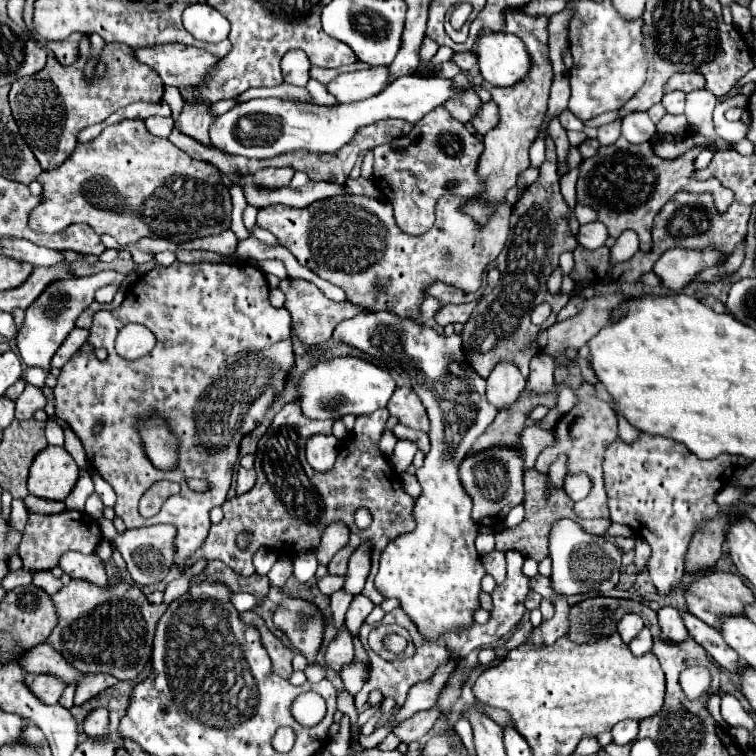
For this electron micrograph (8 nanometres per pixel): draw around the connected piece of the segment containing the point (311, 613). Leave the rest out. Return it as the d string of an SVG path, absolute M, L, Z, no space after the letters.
M283 598L275 608L273 626L283 632L289 644L309 662L315 660L323 644L325 618L313 602L301 598Z

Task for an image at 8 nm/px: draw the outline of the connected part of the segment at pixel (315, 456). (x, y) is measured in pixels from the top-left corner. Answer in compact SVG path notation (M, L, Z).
M315 434L307 440L307 462L313 466L313 470L325 472L331 470L337 458L337 448L339 448L339 440L329 434Z

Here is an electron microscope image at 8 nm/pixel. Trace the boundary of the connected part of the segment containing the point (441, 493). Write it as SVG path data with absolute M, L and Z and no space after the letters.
M361 312L349 320L343 320L333 330L333 338L353 348L359 348L381 362L389 362L389 370L393 374L399 374L403 380L411 382L431 420L431 450L425 458L423 468L417 470L417 480L423 488L423 494L415 502L417 528L411 534L399 536L397 540L389 542L389 546L383 550L375 586L385 598L397 598L401 602L401 608L417 624L419 632L425 638L433 640L447 630L471 626L473 610L479 608L479 582L485 576L485 570L475 550L477 524L471 520L473 502L459 482L459 464L465 452L471 448L471 444L483 434L483 430L493 422L497 414L495 406L491 406L485 398L485 380L479 374L475 374L475 370L471 370L471 366L467 364L459 334L443 336L433 328L399 318L391 312Z

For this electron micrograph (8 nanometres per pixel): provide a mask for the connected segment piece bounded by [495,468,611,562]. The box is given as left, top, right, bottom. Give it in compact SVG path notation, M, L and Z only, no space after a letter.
M535 468L525 470L525 520L515 526L515 528L507 528L499 534L495 534L495 548L501 552L507 550L517 550L521 552L525 558L533 558L537 562L541 562L543 558L549 556L547 544L549 544L549 530L551 524L559 518L571 518L577 521L585 530L589 530L595 536L603 536L607 532L607 528L611 526L611 520L605 518L597 518L597 520L587 520L578 518L573 512L573 500L565 494L563 488L551 488L547 486L547 474L539 474Z

